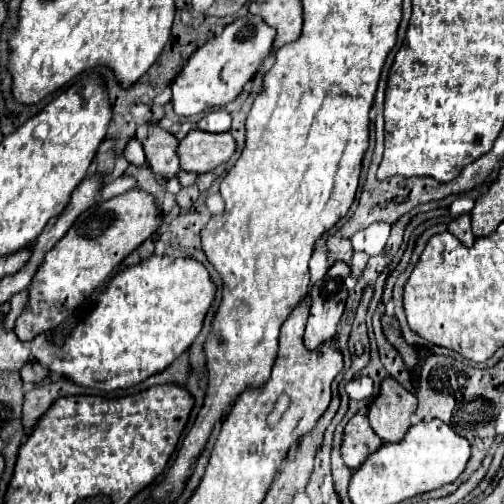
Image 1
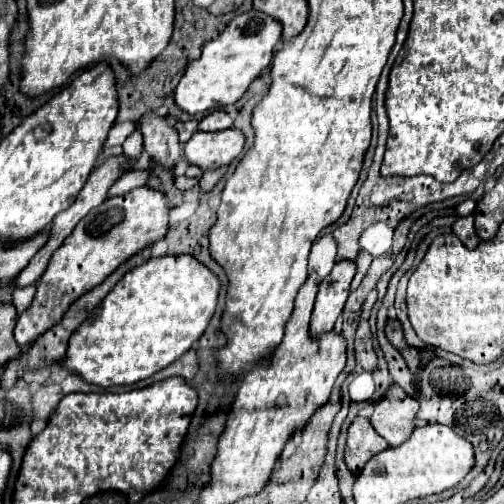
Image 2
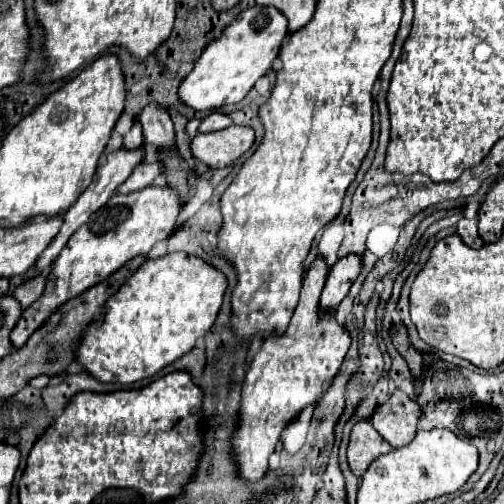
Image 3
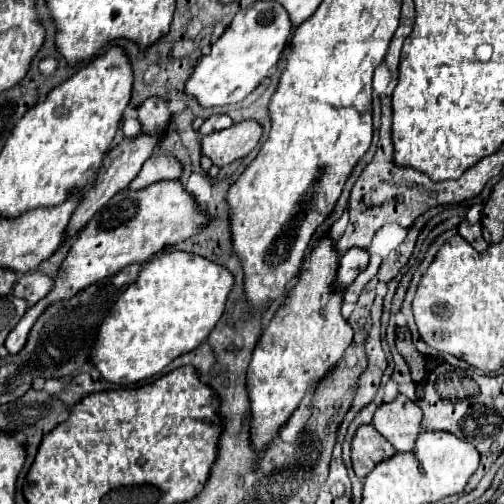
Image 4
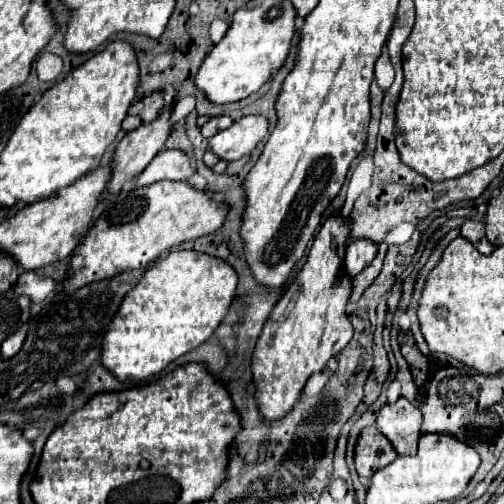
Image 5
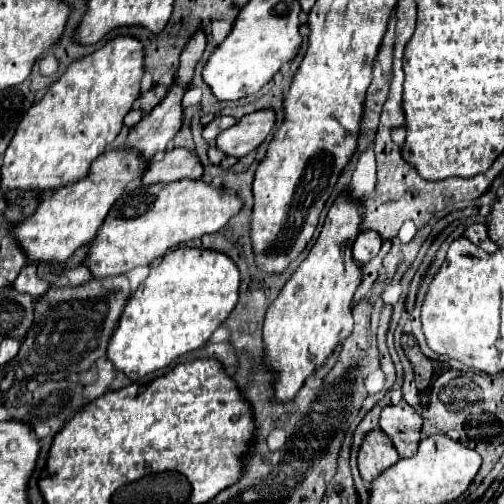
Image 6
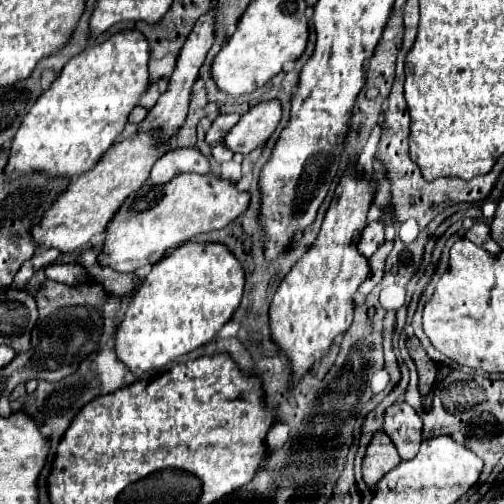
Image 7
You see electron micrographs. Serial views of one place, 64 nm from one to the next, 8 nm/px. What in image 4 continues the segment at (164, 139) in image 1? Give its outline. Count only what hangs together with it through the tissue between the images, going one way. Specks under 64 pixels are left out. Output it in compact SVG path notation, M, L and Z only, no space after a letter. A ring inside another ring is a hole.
M152 96L148 98L140 108L138 108L138 120L142 122L142 130L144 132L152 132L154 134L162 134L166 132L168 124L170 124L170 108L168 102Z

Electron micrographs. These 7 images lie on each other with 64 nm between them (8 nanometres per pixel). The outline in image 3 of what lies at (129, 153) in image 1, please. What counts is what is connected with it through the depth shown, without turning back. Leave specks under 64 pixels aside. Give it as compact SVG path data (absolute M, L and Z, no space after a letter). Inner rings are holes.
M134 120L134 124L132 124L132 128L128 130L128 134L124 136L124 148L138 148L140 144L142 144L144 140L142 140L142 128L140 128L140 122L138 120Z

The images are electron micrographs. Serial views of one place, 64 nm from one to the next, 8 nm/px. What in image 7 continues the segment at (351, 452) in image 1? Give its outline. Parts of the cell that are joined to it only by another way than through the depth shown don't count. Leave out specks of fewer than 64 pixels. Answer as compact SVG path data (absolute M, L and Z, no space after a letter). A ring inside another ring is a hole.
M378 432L366 452L364 464L362 464L362 474L364 474L364 482L374 488L376 480L380 480L380 476L388 474L392 468L396 468L396 464L400 464L402 458L396 452L396 446L392 444L390 436L386 432Z

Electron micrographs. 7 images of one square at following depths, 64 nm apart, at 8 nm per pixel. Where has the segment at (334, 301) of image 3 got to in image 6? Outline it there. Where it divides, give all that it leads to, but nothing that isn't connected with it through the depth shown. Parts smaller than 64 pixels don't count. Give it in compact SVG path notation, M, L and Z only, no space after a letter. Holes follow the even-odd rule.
M360 232L352 246L352 252L354 252L354 258L364 264L378 254L380 246L382 246L382 240L380 236L376 236L376 232Z

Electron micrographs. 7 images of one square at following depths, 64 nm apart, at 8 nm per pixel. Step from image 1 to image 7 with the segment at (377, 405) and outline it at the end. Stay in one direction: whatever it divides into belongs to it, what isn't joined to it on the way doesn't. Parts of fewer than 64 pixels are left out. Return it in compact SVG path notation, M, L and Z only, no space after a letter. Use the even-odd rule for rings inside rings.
M406 402L386 410L384 432L392 438L402 460L412 460L422 444L422 418Z

